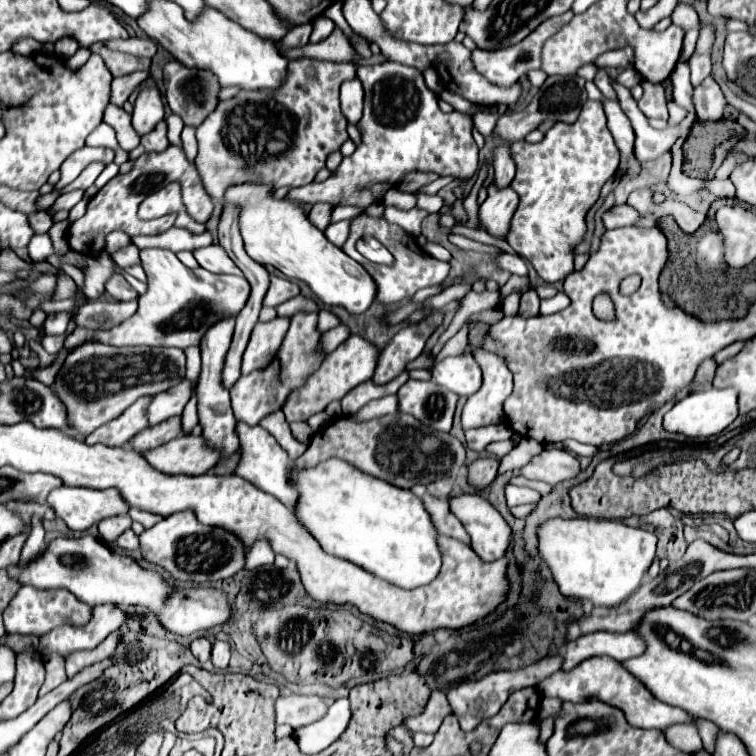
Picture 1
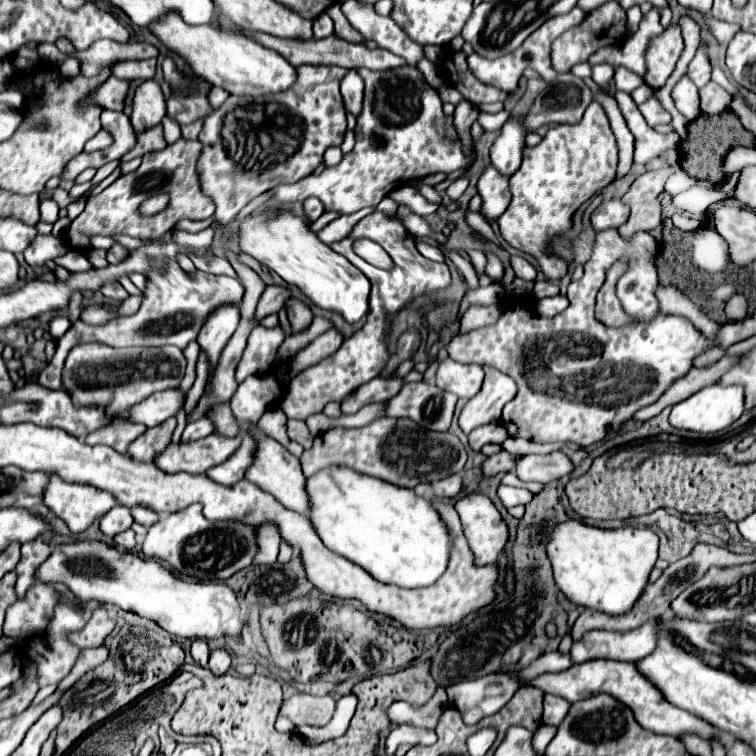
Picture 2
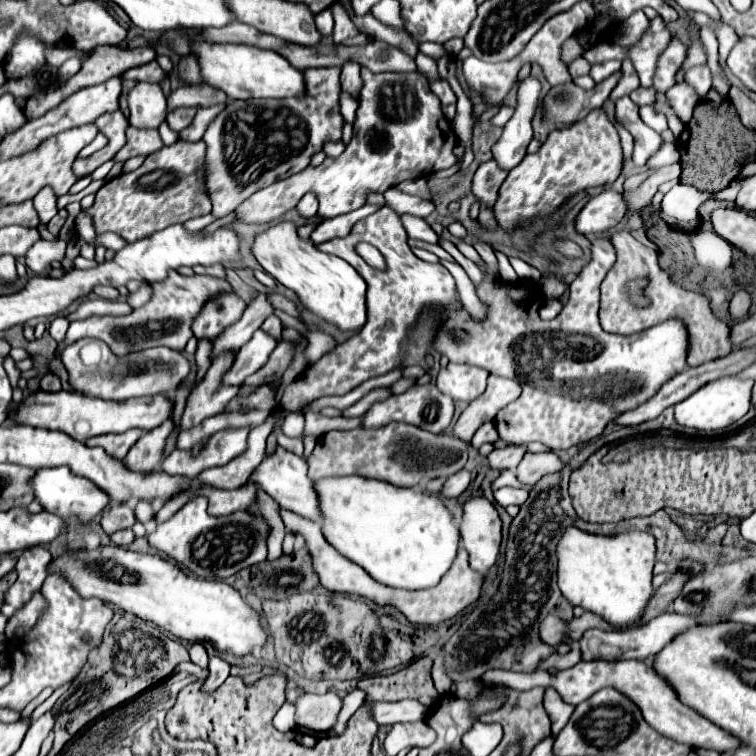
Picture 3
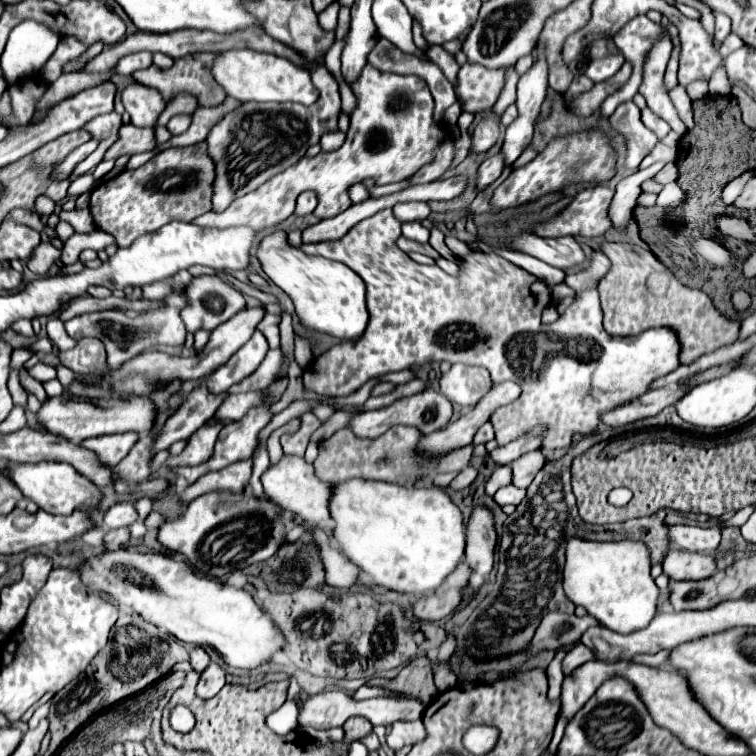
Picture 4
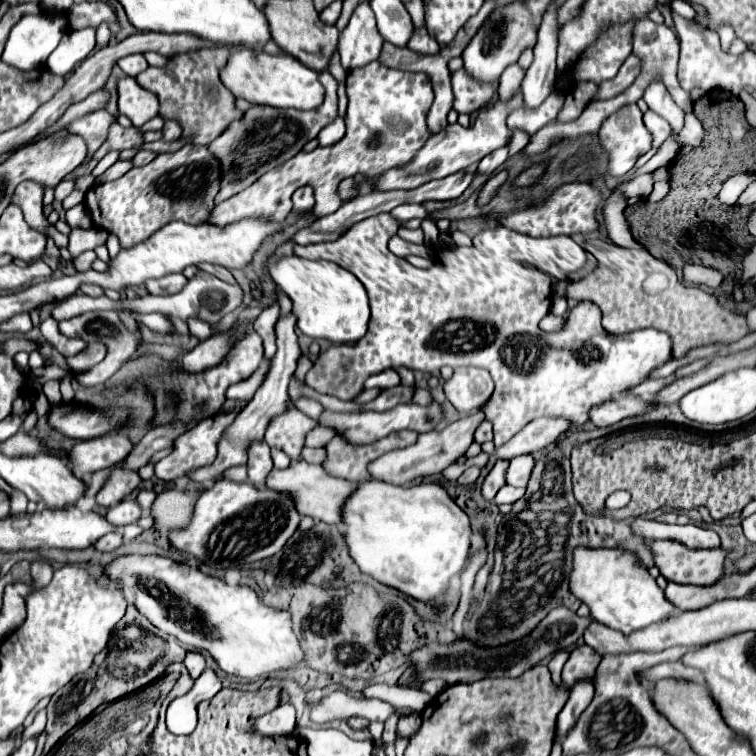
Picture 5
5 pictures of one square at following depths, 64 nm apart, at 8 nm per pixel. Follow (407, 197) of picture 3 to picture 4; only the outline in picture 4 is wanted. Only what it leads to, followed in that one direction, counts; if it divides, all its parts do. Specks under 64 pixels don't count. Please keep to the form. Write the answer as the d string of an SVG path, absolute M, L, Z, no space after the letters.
M400 202L394 206L394 216L400 222L410 222L410 220L424 220L430 214L428 202Z

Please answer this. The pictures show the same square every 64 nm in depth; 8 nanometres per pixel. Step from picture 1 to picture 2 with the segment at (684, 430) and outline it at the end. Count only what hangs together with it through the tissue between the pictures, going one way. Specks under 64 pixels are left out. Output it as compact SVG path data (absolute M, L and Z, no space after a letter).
M712 384L708 388L702 388L700 392L692 394L684 402L674 404L668 422L672 428L678 430L692 430L698 434L712 434L718 430L728 428L734 420L738 420L744 412L744 390L740 386L720 386Z

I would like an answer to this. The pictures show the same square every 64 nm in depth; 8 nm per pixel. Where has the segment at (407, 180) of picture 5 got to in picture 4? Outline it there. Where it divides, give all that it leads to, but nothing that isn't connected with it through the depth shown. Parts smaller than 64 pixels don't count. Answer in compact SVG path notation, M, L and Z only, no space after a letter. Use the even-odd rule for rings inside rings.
M486 118L476 126L470 150L484 152L490 146L494 146L496 142L498 142L498 118ZM454 136L444 142L444 148L438 152L436 160L434 160L432 164L424 166L424 168L422 168L418 174L414 174L410 180L412 180L414 184L426 184L426 182L438 180L438 178L450 168L452 158L454 158Z

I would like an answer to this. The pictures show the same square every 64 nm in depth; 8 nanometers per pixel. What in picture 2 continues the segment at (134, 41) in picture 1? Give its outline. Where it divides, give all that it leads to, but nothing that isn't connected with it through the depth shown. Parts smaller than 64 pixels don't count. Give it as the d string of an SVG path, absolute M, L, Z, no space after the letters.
M98 40L88 50L74 52L76 58L82 60L82 74L92 76L100 68L110 68L116 60L142 60L156 58L158 48L148 42L114 42L114 40Z

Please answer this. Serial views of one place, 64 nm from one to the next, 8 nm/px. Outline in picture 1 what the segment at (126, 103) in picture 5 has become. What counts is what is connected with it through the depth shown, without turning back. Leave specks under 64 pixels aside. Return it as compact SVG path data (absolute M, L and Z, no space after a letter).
M146 88L138 94L132 114L134 130L144 136L154 130L154 126L164 118L164 102L158 88Z

